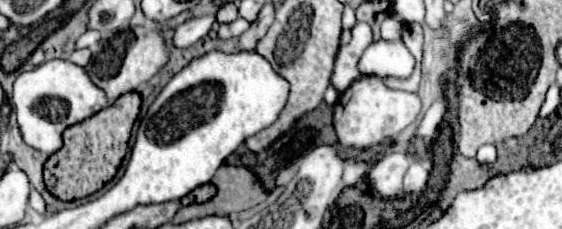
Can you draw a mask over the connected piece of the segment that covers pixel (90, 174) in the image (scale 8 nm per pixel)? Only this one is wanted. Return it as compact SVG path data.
M126 93L120 99L116 99L114 105L108 105L106 109L88 117L86 121L68 127L64 131L62 149L56 151L52 157L48 157L44 165L46 189L62 201L82 199L100 191L116 175L128 151L126 145L138 113L140 113L140 95Z

